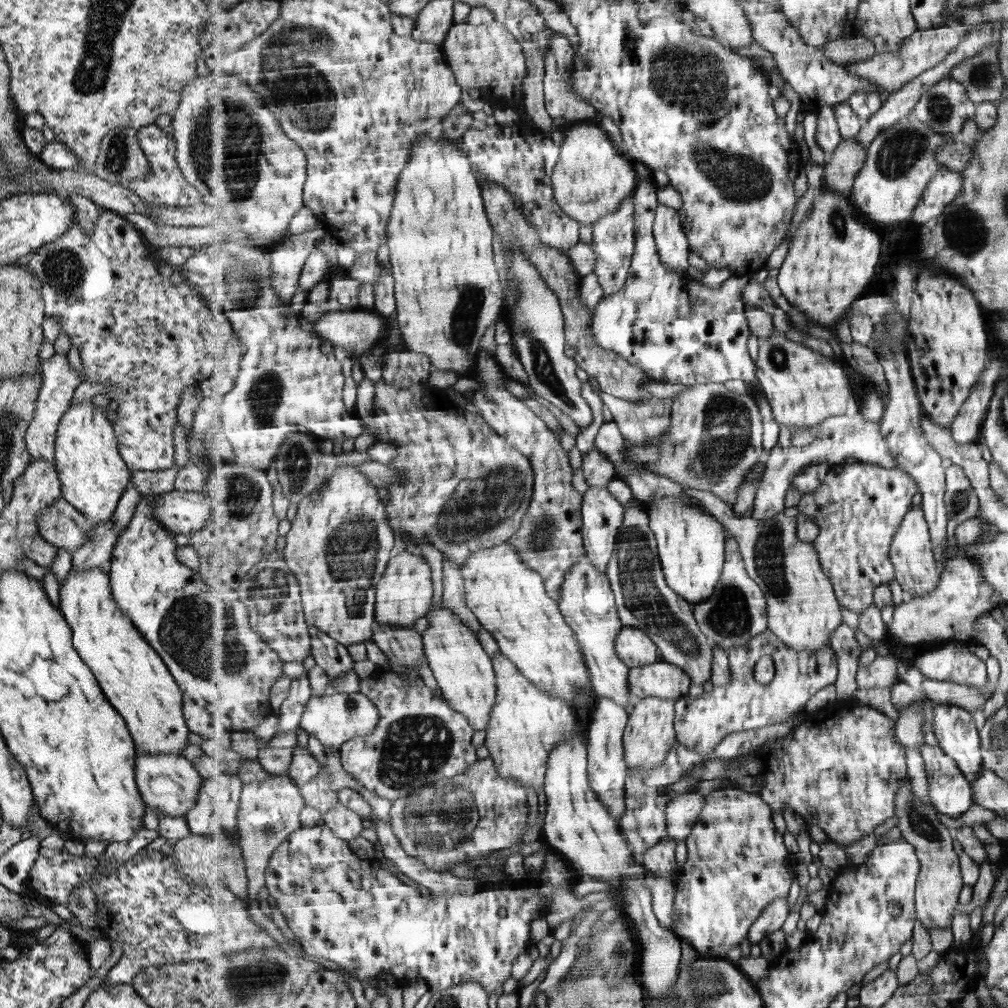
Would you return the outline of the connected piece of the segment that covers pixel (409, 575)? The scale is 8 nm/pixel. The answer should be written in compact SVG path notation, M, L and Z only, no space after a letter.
M403 550L395 555L376 586L376 622L411 628L415 620L423 618L430 611L433 600L433 572L423 555L410 554Z

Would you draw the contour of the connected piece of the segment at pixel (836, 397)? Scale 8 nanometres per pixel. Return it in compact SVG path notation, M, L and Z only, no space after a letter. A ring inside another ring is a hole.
M778 329L773 336L761 340L756 371L761 387L780 425L812 427L829 417L849 413L855 401L855 387L847 365L837 366L836 359L792 341Z

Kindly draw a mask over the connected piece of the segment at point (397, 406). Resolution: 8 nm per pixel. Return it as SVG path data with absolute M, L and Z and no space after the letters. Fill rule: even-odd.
M384 378L374 385L373 422L364 423L378 435L375 442L389 441L398 446L398 455L390 462L400 474L400 482L388 486L389 524L394 528L395 538L406 535L411 543L432 544L445 554L445 557L462 566L472 552L505 544L520 530L524 516L528 514L532 503L536 472L532 460L519 452L508 440L494 429L484 416L475 412L445 405L440 408L424 408L419 404L421 394L426 391L440 394L430 385L425 387L395 387L387 384Z

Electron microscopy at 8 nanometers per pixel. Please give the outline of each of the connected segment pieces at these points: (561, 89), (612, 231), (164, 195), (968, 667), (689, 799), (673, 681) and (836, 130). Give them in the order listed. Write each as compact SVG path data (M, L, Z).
M557 32L553 33L545 52L546 75L544 78L544 96L546 97L547 112L553 118L563 118L567 124L598 116L598 110L586 100L580 98L576 90L572 88L572 74L574 73L576 49L569 37Z
M633 194L620 202L617 212L601 217L593 227L591 245L593 253L597 255L597 268L594 274L597 275L605 296L613 296L625 288L636 252L636 202Z
M149 123L136 131L136 137L140 149L143 151L145 160L150 170L144 177L130 180L126 186L134 192L145 204L149 206L190 206L199 210L200 194L194 186L191 186L180 173L174 159L175 143L172 136L157 127L155 123Z
M951 642L935 651L923 651L913 665L927 679L968 684L975 688L986 688L990 684L987 660L969 652L964 643Z
M685 793L673 799L667 806L667 832L671 838L686 840L697 824L702 808L707 803L703 794Z
M665 660L632 668L628 679L635 701L650 696L681 700L689 694L692 683L689 673Z
M827 105L817 110L815 140L826 156L829 156L843 142L835 106Z

